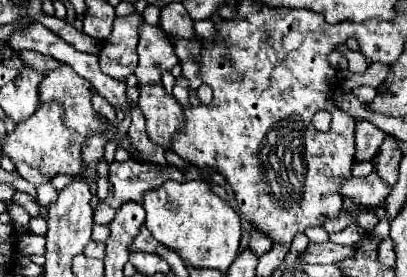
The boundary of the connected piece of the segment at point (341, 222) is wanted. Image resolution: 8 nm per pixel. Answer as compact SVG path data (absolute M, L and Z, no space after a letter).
M342 210L342 216L338 220L326 220L324 228L326 228L328 234L334 234L334 232L342 232L348 224L350 224L350 216Z

